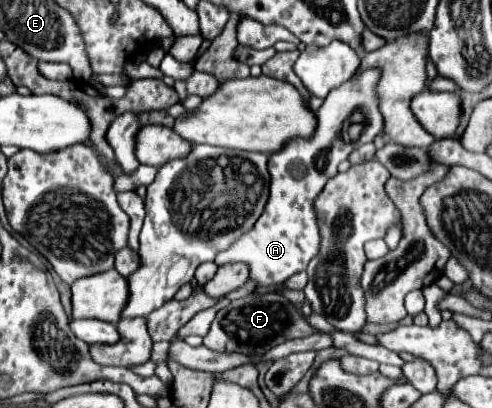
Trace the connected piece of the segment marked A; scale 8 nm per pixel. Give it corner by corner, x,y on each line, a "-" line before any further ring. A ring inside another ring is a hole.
366,68
366,70
358,70
352,80
340,84
338,88
334,88
324,104
320,106
320,110
316,112
318,116
318,128
314,132
314,136
310,140
304,138
294,138
290,140
280,152
270,156
268,162
268,170
272,172
272,182
270,182
270,198
268,204
262,212
262,216
258,218
258,222
252,226
250,232
246,232
244,236
240,236
232,248
220,252
216,256
216,264
230,264
230,262
242,262
250,268
250,280
256,286
274,286
274,284
284,284
290,276
294,276
296,272
306,270
308,262
312,258
316,258
316,254
320,252
320,230
318,230
318,220
316,220
316,210
314,210
314,200
316,196
322,192
324,184
338,174
338,164
344,162
352,150
360,148
362,144
372,142
384,128
384,118
380,114
378,108
378,86
380,80
380,68

